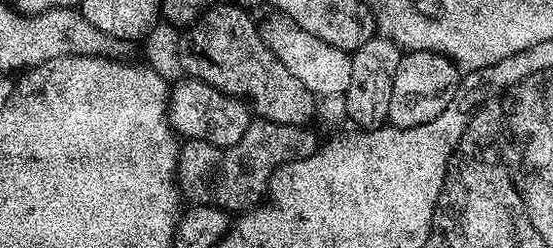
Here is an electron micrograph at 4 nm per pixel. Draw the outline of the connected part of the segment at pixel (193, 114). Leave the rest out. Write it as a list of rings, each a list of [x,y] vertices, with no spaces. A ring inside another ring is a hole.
[[[187,77],[186,82],[173,83],[168,94],[168,117],[170,128],[175,135],[183,139],[204,138],[217,146],[231,146],[244,136],[248,124],[252,121],[252,111],[245,101],[234,97],[233,94],[225,94],[208,84],[204,84],[199,78]]]

